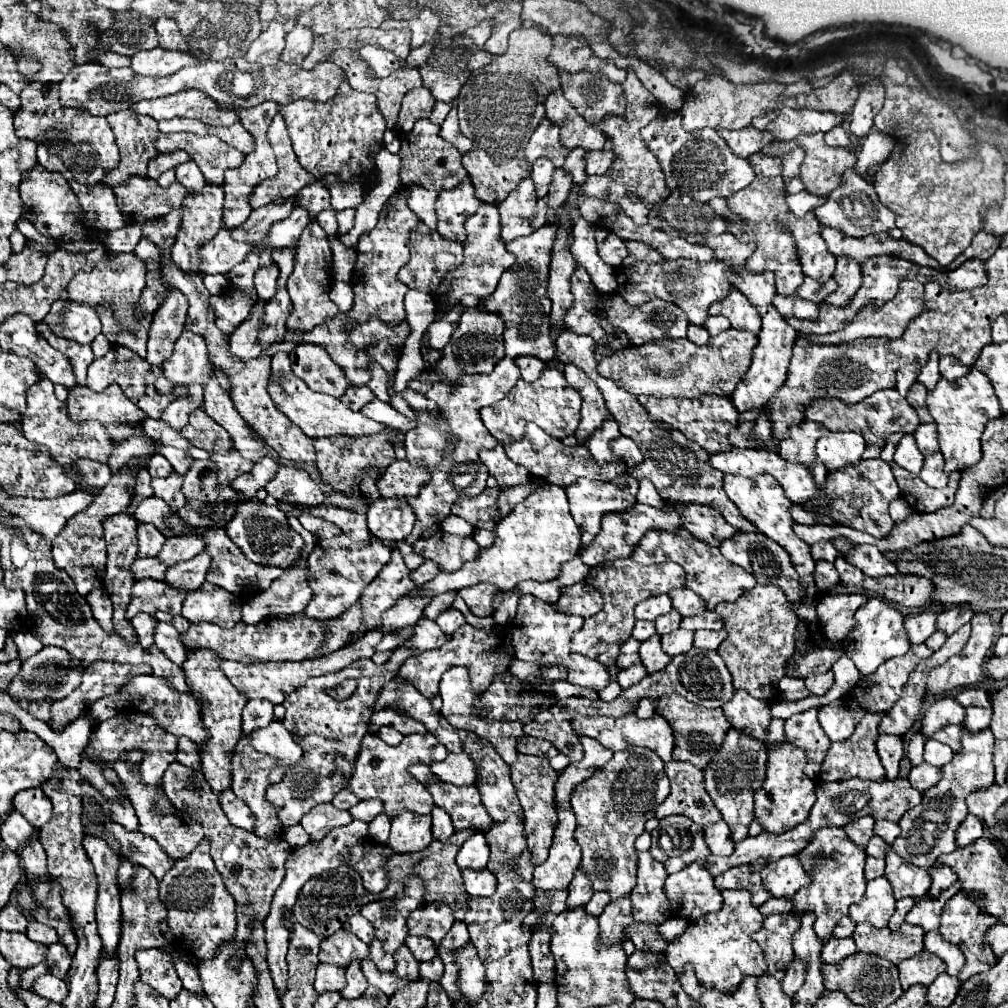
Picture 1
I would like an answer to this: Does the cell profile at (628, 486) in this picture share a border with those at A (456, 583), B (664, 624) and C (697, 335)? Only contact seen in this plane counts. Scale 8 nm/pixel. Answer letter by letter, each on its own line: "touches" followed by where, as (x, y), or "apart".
A: touches (572, 517)
B: apart
C: apart

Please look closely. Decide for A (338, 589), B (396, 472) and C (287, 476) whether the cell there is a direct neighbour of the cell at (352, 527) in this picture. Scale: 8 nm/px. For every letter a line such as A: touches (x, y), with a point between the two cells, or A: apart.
A: touches (355, 540)
B: apart
C: touches (311, 505)

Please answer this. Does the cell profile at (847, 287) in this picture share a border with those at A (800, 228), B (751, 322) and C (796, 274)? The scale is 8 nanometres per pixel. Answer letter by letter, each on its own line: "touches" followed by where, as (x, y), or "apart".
A: touches (835, 267)
B: apart
C: apart

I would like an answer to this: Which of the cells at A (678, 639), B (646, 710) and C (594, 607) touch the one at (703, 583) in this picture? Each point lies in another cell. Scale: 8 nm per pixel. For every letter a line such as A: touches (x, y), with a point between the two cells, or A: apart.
A: apart
B: apart
C: apart

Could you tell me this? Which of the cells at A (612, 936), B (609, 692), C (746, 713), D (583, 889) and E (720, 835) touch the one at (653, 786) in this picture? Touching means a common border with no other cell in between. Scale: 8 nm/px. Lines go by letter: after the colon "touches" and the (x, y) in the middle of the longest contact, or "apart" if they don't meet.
A: touches (620, 897)
B: apart
C: apart
D: touches (587, 879)
E: apart

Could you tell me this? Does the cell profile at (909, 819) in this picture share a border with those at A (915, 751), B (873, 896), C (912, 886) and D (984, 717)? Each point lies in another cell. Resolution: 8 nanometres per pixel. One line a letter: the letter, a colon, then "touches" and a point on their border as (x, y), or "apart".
A: apart
B: apart
C: touches (907, 859)
D: touches (975, 733)

